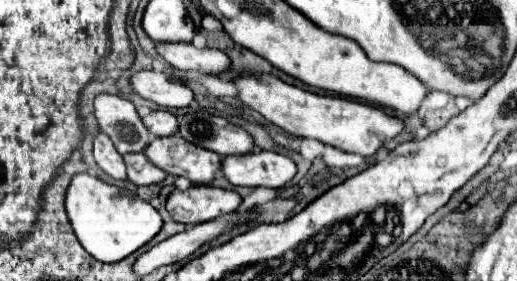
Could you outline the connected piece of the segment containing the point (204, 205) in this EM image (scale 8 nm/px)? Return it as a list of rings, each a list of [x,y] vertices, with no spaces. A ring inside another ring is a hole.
[[[209,184],[191,186],[189,190],[173,190],[167,196],[165,208],[175,222],[185,226],[195,226],[229,214],[241,202],[241,196],[235,190],[223,190]]]

